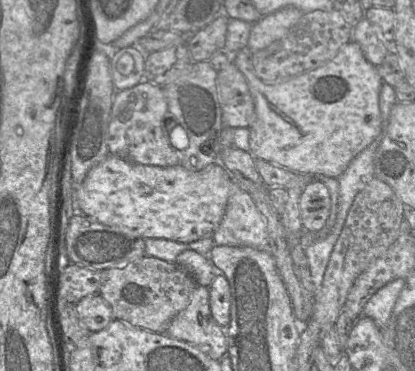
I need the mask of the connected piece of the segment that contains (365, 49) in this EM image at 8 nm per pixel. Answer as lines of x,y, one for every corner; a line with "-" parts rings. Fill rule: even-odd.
362,18
353,27
351,41
357,42
368,62
378,67
387,54
393,50
379,34
379,30
366,18

